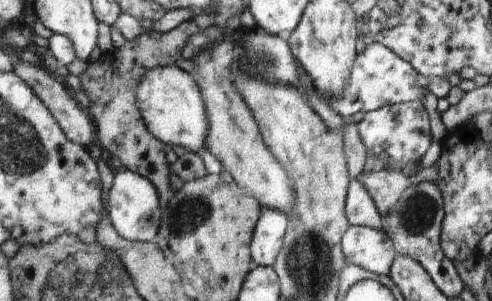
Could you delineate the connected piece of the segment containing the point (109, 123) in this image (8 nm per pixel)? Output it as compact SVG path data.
M190 19L166 33L140 34L132 41L127 41L121 48L102 51L99 59L88 63L79 76L83 91L92 103L85 111L95 125L95 134L98 135L100 147L106 157L116 157L121 161L123 168L149 178L150 183L158 192L162 206L166 205L175 194L170 186L171 171L166 160L168 145L156 139L147 130L139 107L136 105L136 89L146 70L156 66L174 65L175 61L181 57L182 48L188 43L188 37L199 31L200 28L196 26L194 20Z

